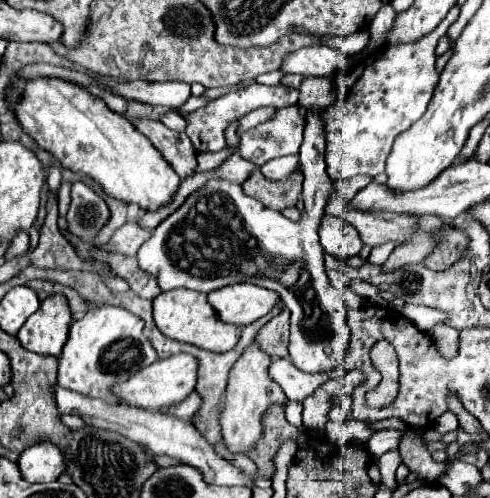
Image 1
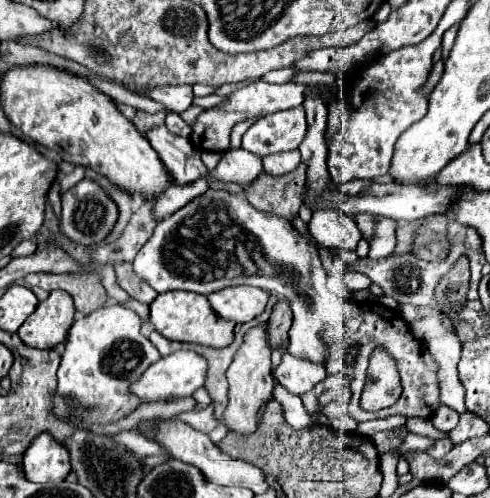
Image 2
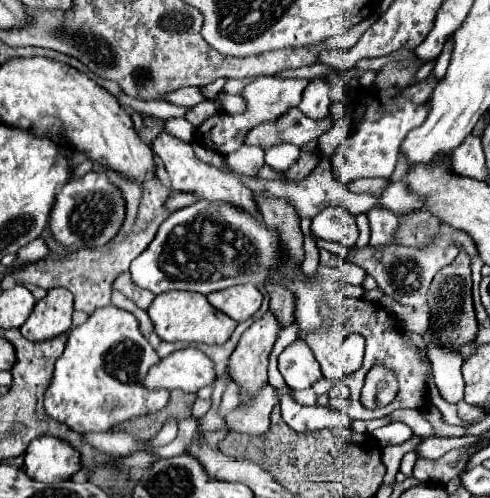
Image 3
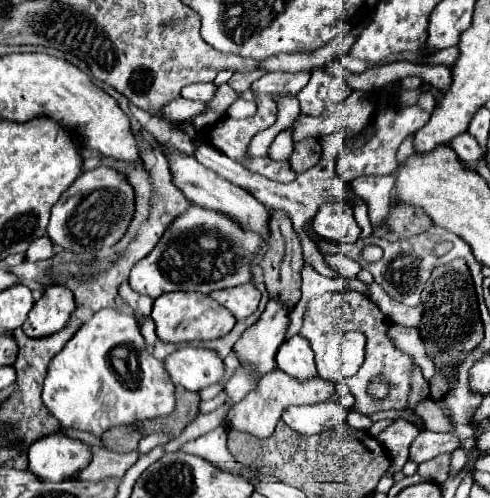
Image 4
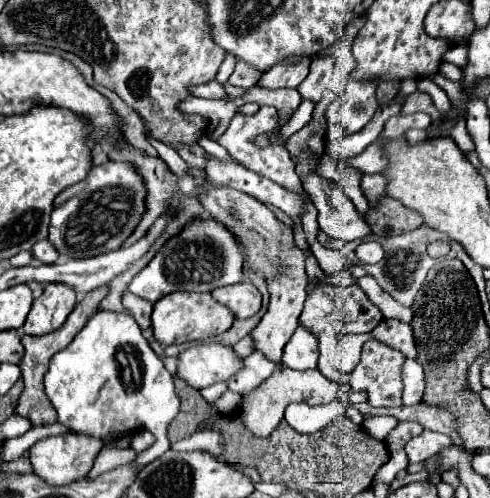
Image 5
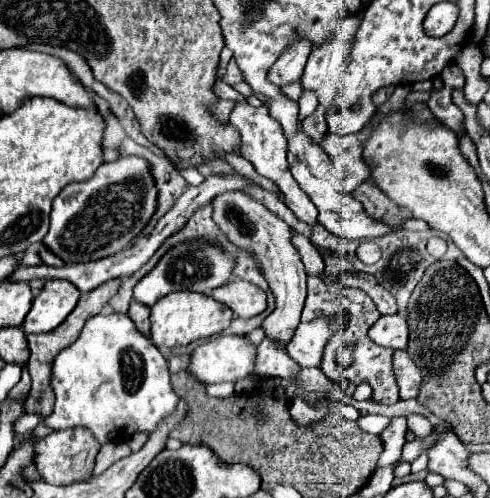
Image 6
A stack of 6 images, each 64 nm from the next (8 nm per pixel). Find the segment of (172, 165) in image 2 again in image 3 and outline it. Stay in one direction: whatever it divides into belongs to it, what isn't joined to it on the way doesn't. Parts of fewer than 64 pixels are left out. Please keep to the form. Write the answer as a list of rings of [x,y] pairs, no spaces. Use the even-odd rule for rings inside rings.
[[[162,132],[154,144],[152,144],[152,150],[156,156],[162,158],[162,164],[170,176],[170,182],[172,182],[172,190],[178,190],[178,192],[190,192],[190,194],[198,194],[198,198],[202,200],[212,200],[212,202],[224,202],[224,204],[232,204],[234,208],[244,208],[244,212],[258,212],[256,208],[256,200],[252,200],[252,192],[236,178],[236,176],[230,176],[228,172],[222,172],[218,168],[212,168],[204,162],[200,162],[190,144],[188,142],[182,142],[166,132]]]

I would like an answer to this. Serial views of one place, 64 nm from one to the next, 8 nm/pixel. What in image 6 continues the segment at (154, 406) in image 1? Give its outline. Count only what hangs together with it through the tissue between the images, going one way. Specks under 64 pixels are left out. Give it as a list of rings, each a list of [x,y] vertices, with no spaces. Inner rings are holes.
[[[220,334],[192,352],[188,372],[204,384],[236,382],[250,376],[256,366],[256,344],[248,336]]]

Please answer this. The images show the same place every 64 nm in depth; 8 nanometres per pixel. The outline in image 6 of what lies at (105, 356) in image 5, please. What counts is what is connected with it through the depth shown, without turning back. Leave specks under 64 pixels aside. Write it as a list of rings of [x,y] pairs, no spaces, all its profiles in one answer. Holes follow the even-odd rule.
[[[96,314],[86,320],[78,340],[56,356],[52,368],[52,388],[56,394],[56,404],[52,414],[44,418],[44,426],[50,430],[82,426],[92,430],[100,444],[110,440],[126,440],[126,436],[134,432],[152,432],[166,414],[174,412],[178,402],[178,396],[170,384],[168,360],[160,354],[150,338],[136,330],[126,314]]]

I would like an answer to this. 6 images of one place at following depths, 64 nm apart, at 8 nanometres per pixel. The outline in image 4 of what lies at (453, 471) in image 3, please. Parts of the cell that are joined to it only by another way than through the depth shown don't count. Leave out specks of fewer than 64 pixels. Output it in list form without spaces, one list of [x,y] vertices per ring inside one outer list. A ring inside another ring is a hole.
[[[440,454],[428,462],[422,462],[418,466],[418,474],[424,476],[428,482],[444,482],[448,478],[448,468],[450,468],[450,454]]]

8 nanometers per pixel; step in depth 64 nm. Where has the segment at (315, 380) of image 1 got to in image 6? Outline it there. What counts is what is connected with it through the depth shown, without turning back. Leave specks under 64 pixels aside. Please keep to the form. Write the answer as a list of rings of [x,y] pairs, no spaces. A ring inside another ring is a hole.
[[[336,316],[336,320],[312,320],[312,322],[300,322],[296,328],[290,344],[288,354],[302,366],[318,366],[324,354],[324,348],[328,340],[332,338],[332,332],[340,332],[340,328],[346,328],[348,320]]]

